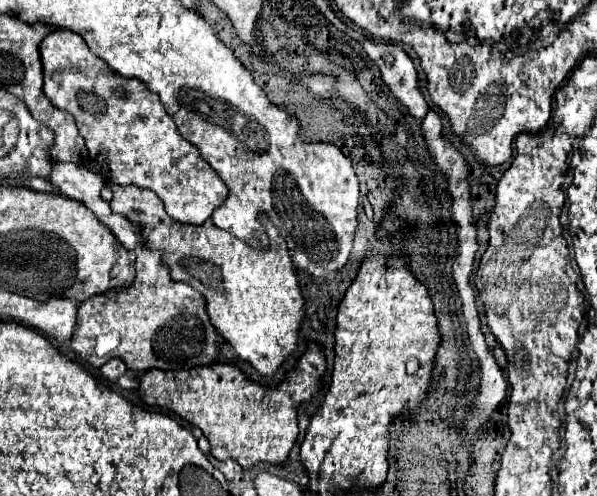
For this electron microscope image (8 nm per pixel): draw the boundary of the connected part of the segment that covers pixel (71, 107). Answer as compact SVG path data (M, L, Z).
M72 30L50 32L40 50L44 94L58 110L74 116L90 158L110 170L110 180L120 186L134 184L152 190L164 202L166 214L176 222L206 222L226 200L228 188L202 160L198 148L180 136L156 92L150 92L140 80L132 82L112 72L104 60L88 50L84 38Z

